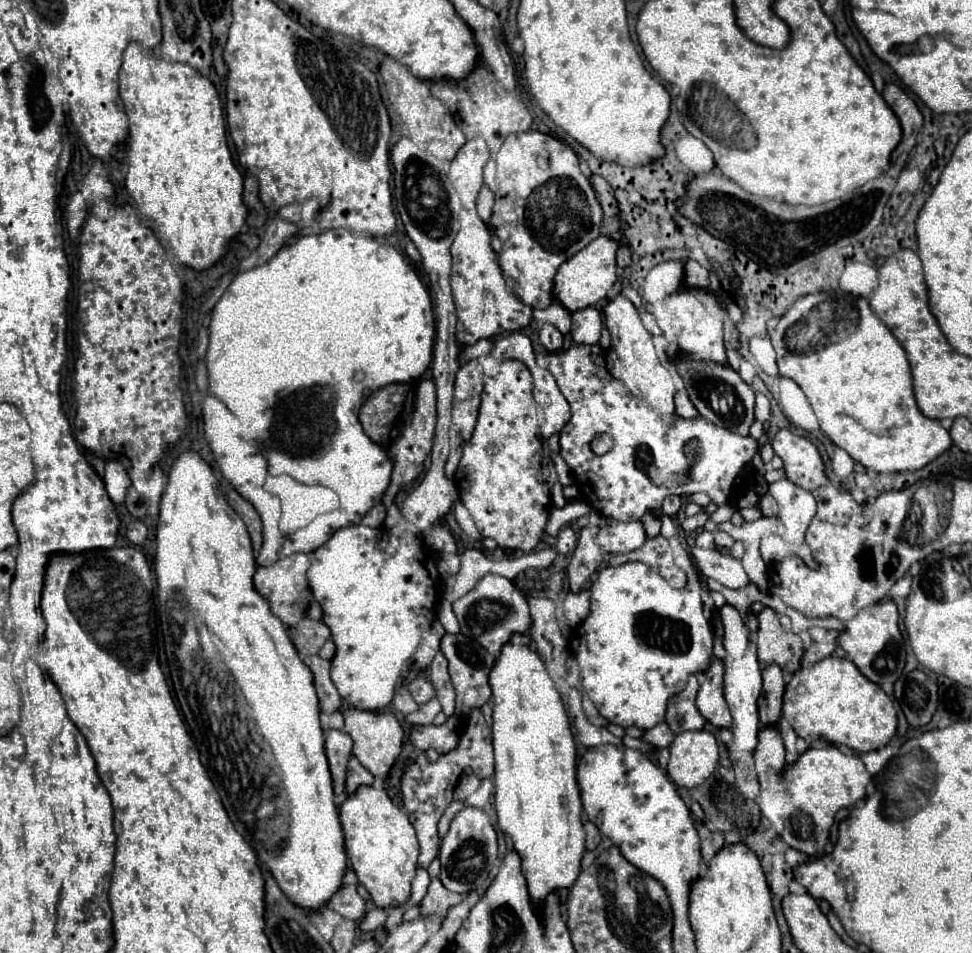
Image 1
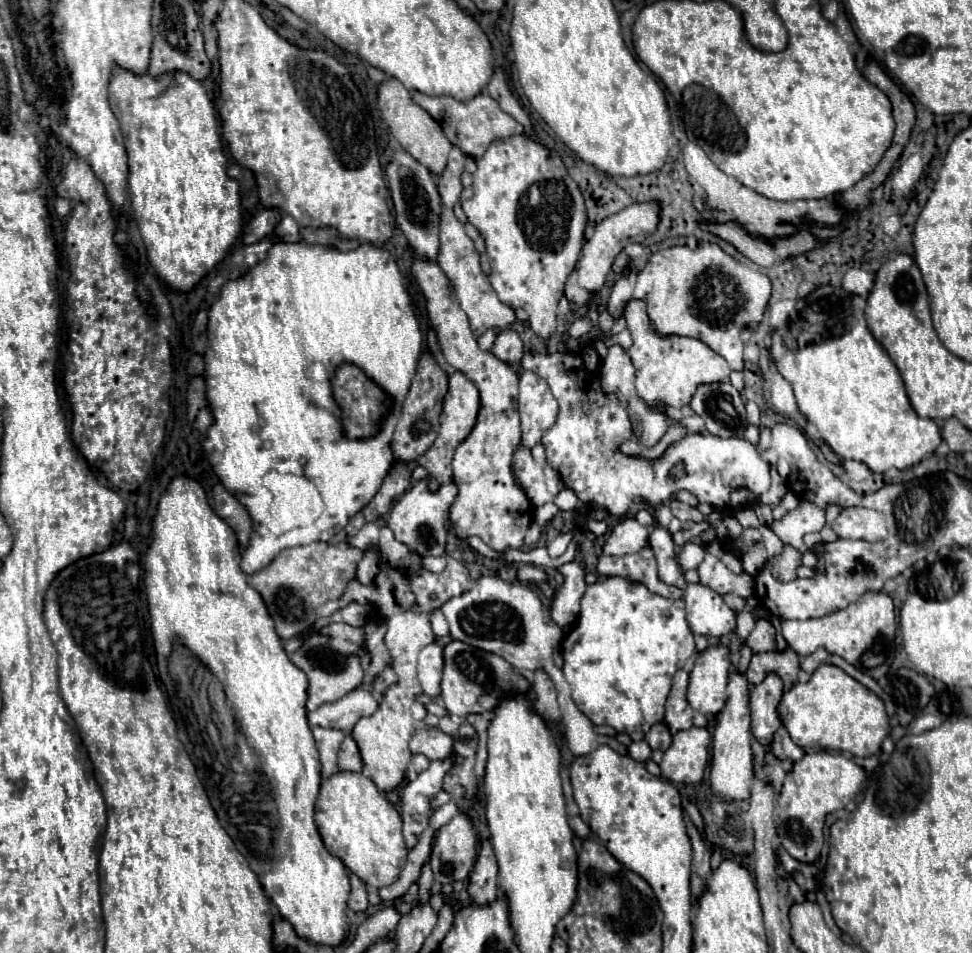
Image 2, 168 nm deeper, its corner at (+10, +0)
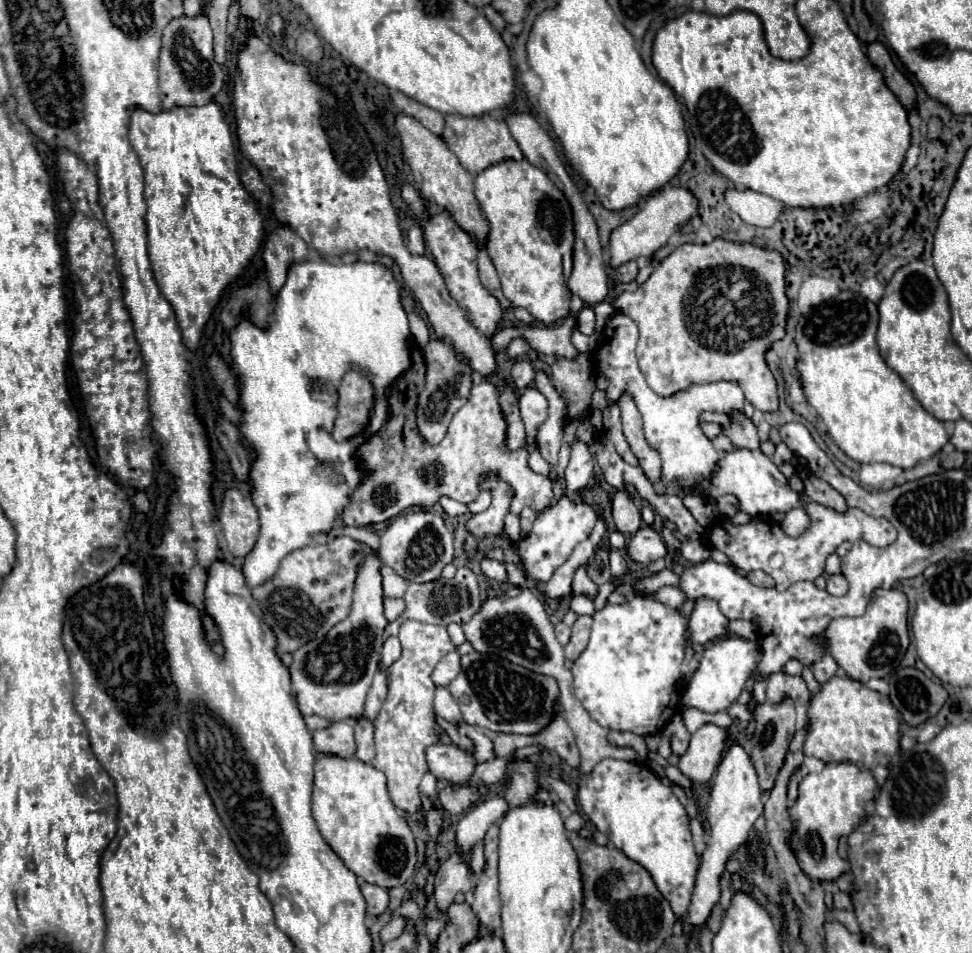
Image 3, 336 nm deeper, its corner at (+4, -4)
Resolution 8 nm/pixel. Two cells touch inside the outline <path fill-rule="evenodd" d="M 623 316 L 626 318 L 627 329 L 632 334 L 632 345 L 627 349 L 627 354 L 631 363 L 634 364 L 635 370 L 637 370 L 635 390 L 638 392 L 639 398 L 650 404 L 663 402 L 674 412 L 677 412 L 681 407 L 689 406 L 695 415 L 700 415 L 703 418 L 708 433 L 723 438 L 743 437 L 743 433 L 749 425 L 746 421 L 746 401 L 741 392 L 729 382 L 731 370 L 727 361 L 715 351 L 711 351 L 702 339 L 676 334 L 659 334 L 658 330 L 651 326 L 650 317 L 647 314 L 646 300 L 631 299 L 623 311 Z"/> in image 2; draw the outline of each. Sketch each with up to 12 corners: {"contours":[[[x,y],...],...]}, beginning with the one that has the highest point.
{"contours":[[[646,300],[623,311],[643,402],[677,412],[697,386],[729,381],[702,339],[659,334]],[[729,381],[702,383],[688,406],[708,433],[743,437],[745,399]]]}

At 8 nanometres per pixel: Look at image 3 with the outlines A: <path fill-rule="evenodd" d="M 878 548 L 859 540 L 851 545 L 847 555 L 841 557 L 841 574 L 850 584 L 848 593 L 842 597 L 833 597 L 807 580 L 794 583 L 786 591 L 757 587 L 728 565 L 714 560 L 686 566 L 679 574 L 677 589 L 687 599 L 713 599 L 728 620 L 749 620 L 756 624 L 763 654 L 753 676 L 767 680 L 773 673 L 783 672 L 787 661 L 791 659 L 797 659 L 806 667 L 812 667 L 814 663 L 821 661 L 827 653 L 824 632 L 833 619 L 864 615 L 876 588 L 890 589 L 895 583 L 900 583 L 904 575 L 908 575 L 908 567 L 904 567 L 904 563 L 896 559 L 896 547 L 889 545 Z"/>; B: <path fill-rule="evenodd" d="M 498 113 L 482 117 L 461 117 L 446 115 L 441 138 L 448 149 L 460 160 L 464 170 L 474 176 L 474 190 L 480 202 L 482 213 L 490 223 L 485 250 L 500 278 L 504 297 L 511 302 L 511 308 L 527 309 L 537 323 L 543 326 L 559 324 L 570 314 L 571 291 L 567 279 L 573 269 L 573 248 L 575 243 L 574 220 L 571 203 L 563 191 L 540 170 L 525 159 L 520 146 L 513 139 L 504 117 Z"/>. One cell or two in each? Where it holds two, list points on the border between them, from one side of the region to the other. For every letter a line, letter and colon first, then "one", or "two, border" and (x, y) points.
A: one
B: two, border (524, 159), (506, 158), (502, 162), (497, 162), (484, 168), (474, 177)

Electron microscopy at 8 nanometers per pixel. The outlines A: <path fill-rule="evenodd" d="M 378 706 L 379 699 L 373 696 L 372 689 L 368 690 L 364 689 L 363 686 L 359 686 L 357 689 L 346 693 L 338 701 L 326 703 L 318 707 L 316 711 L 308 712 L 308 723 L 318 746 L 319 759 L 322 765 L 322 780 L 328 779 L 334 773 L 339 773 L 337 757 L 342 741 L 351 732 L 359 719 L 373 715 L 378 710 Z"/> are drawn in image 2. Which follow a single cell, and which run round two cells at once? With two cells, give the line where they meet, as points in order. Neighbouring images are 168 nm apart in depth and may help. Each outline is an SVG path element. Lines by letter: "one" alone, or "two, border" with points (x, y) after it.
A: two, border (311, 728), (317, 725), (341, 729), (347, 733)

